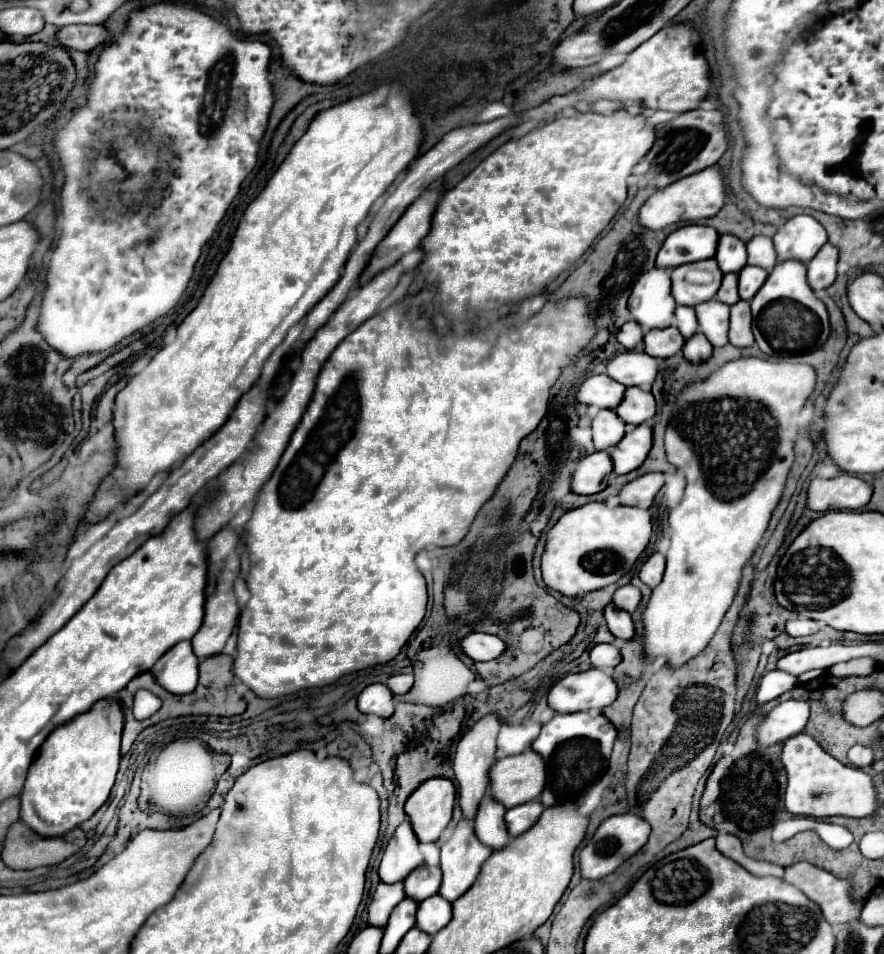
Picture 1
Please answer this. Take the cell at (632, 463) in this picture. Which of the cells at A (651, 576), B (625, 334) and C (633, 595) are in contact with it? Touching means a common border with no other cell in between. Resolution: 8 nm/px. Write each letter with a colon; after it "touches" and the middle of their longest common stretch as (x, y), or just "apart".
A: apart
B: apart
C: apart

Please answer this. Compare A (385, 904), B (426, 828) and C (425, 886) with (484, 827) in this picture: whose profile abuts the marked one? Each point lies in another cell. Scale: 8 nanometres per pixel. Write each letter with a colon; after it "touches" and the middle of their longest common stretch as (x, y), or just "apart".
A: apart
B: apart
C: apart

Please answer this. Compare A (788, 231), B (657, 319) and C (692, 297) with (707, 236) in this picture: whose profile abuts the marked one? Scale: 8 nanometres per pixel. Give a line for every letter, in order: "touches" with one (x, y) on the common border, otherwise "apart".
A: apart
B: touches (663, 267)
C: touches (692, 262)

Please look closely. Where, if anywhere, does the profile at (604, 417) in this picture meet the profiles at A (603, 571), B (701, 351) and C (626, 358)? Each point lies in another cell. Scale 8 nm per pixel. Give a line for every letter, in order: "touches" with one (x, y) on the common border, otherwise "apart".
A: apart
B: apart
C: apart

